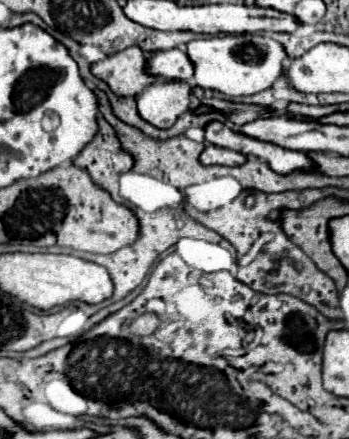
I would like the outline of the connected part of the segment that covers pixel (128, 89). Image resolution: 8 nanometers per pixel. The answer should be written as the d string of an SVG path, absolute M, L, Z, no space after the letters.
M130 46L118 54L106 56L90 66L90 72L104 80L118 96L136 96L156 78L146 74L146 54L138 46Z

